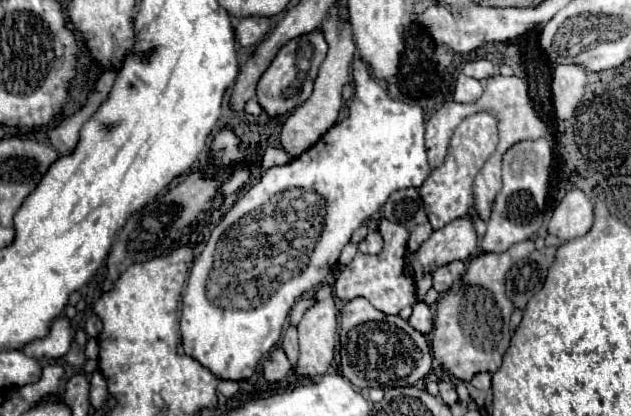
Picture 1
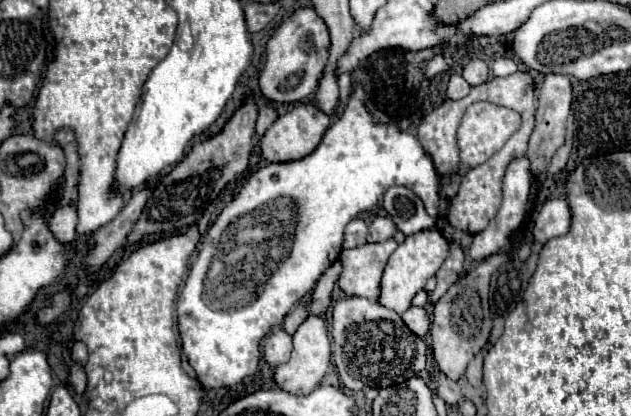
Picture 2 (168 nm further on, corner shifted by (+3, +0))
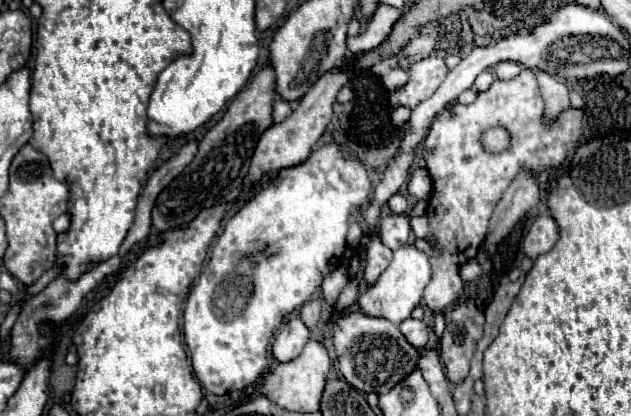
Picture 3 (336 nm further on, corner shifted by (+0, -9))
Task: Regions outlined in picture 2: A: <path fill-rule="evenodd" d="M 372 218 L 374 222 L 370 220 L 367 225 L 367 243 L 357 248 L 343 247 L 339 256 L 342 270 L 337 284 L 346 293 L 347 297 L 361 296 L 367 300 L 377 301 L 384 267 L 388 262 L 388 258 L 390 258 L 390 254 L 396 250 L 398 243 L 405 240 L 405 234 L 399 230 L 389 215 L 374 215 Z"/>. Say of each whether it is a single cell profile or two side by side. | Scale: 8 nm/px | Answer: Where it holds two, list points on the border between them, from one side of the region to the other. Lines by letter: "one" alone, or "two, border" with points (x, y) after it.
A: two, border (367, 243), (390, 238), (397, 243)

